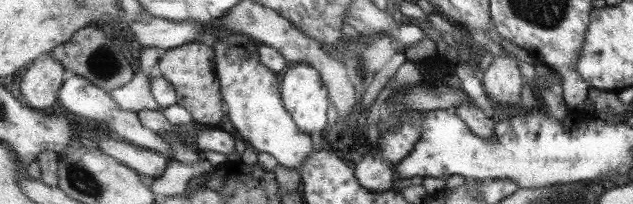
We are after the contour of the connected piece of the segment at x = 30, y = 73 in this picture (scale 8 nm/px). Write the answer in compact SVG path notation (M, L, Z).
M47 54L35 59L20 78L23 102L37 110L56 107L64 68Z

